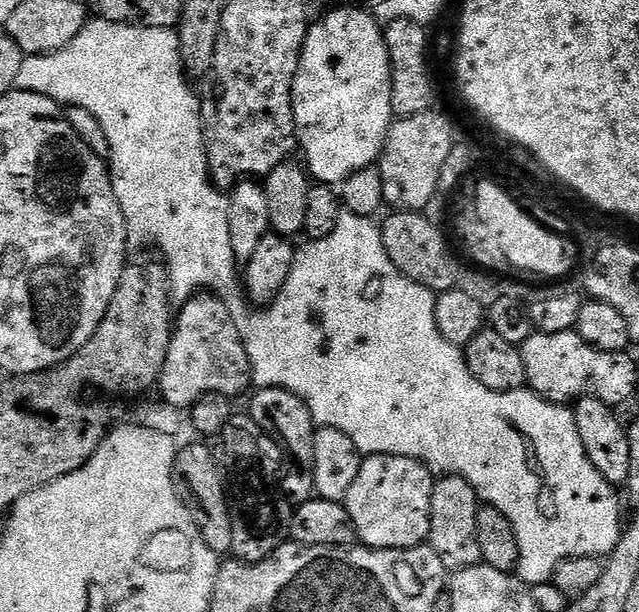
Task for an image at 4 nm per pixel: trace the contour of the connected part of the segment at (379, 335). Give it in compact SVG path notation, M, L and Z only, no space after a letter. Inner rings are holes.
M100 17L94 18L92 21L86 22L85 28L80 31L74 39L68 43L61 51L52 51L50 55L26 55L23 61L23 66L19 69L19 77L17 78L16 90L18 91L30 91L31 93L39 93L45 95L48 99L54 99L59 104L68 105L69 107L82 107L87 109L87 113L91 113L91 117L95 117L99 121L99 125L103 129L105 134L105 145L107 148L107 166L109 168L109 176L113 182L113 188L115 189L115 197L119 201L119 205L123 209L123 217L125 218L125 224L127 225L127 233L129 234L129 247L135 249L135 247L158 247L165 256L163 256L164 262L167 264L167 270L169 272L169 290L172 298L177 301L184 301L193 298L194 294L204 289L206 292L212 293L216 298L222 299L227 306L229 306L229 312L231 317L235 321L235 325L239 329L239 337L243 341L243 345L247 349L249 354L249 362L253 365L253 378L259 381L261 387L278 387L284 391L290 391L295 393L300 399L305 402L307 409L311 409L311 417L314 424L317 427L330 427L331 429L339 429L339 433L347 433L347 437L351 437L351 441L355 441L355 445L361 450L362 456L367 455L402 455L403 457L411 457L412 459L418 459L424 467L428 467L433 472L434 476L440 477L443 475L458 475L463 477L472 487L475 489L478 500L482 504L499 509L507 521L511 521L511 529L515 529L515 537L519 541L519 561L517 562L516 574L519 576L522 583L526 585L534 585L538 583L550 582L553 578L553 570L564 561L564 559L574 559L575 557L587 557L588 555L595 555L598 557L608 556L610 551L613 551L617 547L617 542L621 539L621 533L623 530L623 519L621 523L621 509L623 510L622 500L619 498L618 492L612 487L609 482L603 477L599 477L599 469L595 469L595 465L591 465L591 461L587 457L587 453L583 453L583 441L579 441L579 429L575 429L575 417L572 410L568 406L559 403L548 403L542 395L536 395L535 392L528 389L522 389L519 391L489 391L487 385L476 382L471 373L471 369L467 365L465 360L464 350L460 351L458 355L455 355L455 345L451 345L447 341L447 337L443 337L443 333L439 333L439 325L435 321L435 305L437 304L434 292L427 290L423 285L411 282L408 277L403 275L399 269L395 269L395 265L391 261L391 257L387 257L387 249L383 245L381 240L380 226L373 219L364 219L358 215L350 215L348 213L342 214L341 219L335 225L335 229L322 239L314 239L306 242L306 247L298 246L296 248L293 264L291 265L291 277L287 277L287 281L283 285L283 289L277 296L274 297L272 303L268 304L264 309L254 309L248 298L243 294L243 283L239 278L239 261L233 255L231 249L231 229L229 228L229 201L226 192L222 188L218 187L213 182L209 173L209 162L207 161L207 153L205 152L205 128L201 125L201 104L198 96L193 95L193 91L189 88L190 80L187 78L187 72L181 62L181 42L177 39L176 30L167 27L143 27L140 25L134 25L132 23L112 23L106 19Z

